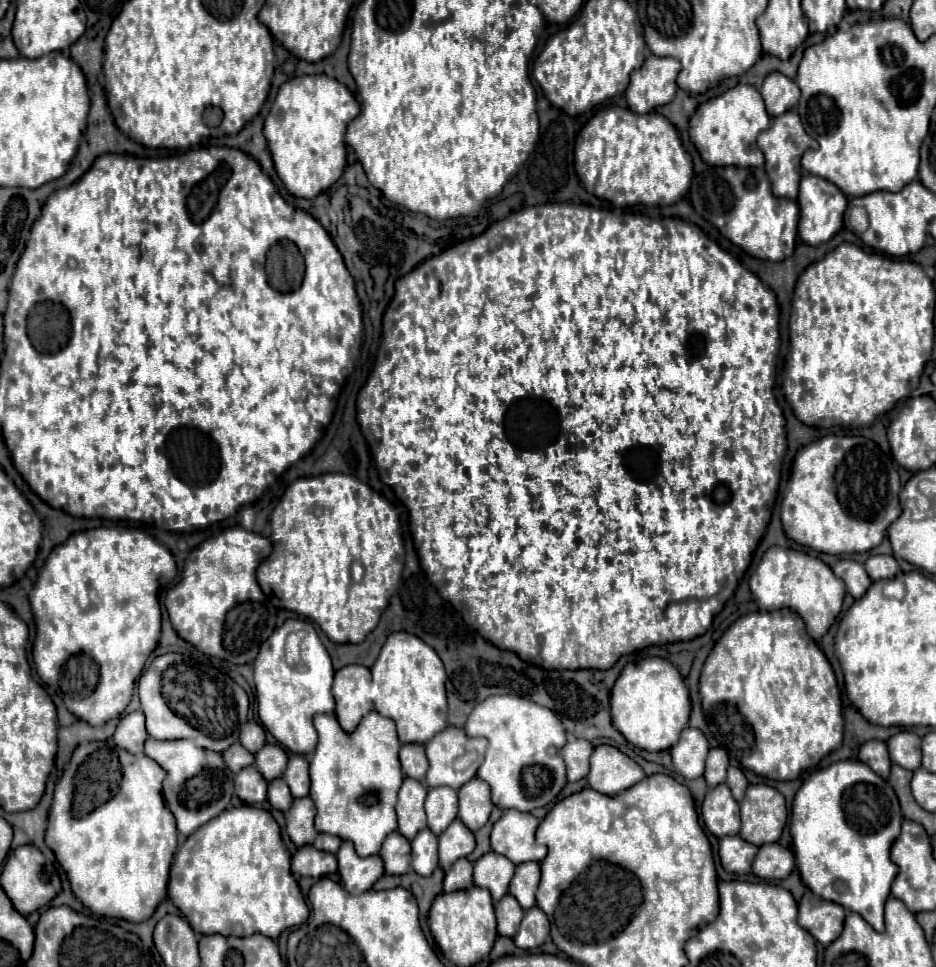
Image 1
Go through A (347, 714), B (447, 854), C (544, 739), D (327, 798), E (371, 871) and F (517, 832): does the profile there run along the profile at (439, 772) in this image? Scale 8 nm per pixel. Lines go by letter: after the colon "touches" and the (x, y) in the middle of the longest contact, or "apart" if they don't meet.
A: apart
B: apart
C: touches (485, 748)
D: apart
E: apart
F: apart

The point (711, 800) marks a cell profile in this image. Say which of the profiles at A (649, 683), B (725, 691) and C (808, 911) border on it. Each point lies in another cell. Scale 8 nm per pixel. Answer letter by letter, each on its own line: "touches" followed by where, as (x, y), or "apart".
A: apart
B: apart
C: apart

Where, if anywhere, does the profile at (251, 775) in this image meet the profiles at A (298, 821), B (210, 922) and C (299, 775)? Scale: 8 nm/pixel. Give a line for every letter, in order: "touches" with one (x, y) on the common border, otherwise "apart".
A: apart
B: touches (250, 804)
C: apart

